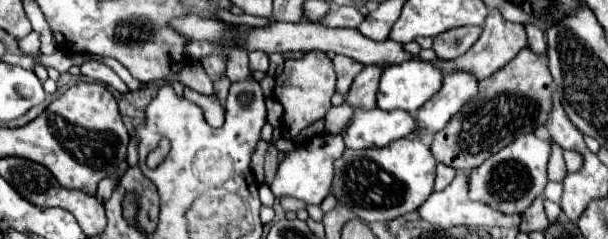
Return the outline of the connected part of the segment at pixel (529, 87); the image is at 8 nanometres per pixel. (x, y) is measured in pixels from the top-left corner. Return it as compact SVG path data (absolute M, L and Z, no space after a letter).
M526 47L508 65L504 65L504 69L500 69L498 73L490 75L488 79L480 81L478 95L470 103L466 103L442 131L438 131L434 135L432 153L438 163L450 165L452 169L464 171L464 173L470 173L472 169L482 165L482 161L486 161L488 157L498 153L502 147L510 145L518 135L534 133L536 127L544 125L548 121L548 115L552 109L550 105L552 105L552 77L548 71L548 59L536 55L534 51L530 51Z

